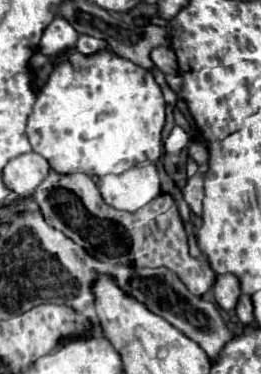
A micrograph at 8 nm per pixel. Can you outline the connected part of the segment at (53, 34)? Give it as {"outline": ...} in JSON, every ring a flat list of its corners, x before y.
{"outline":[[56,16,54,22,44,30,44,36,40,40,40,52,48,58,54,58,74,48,76,40,78,32,66,20,60,20,60,16]]}

